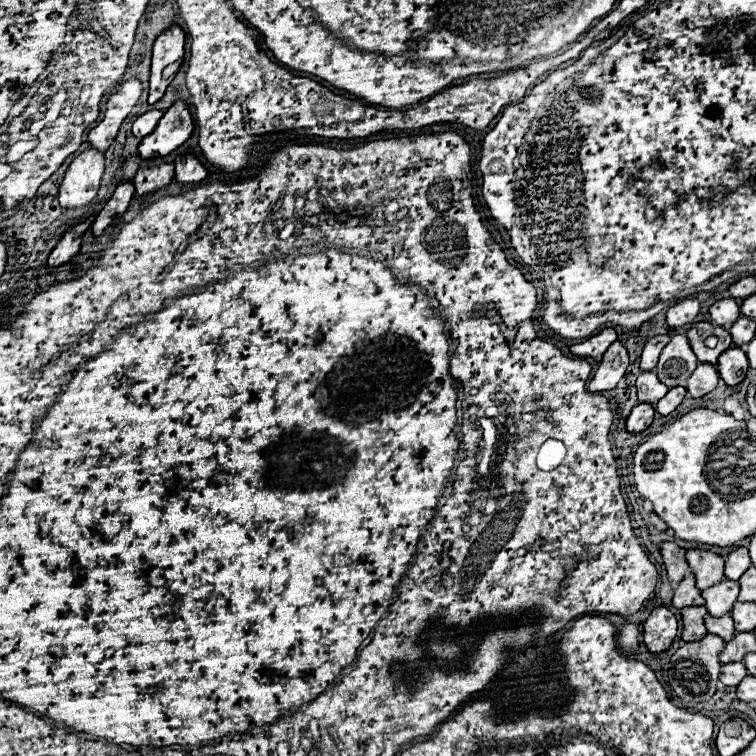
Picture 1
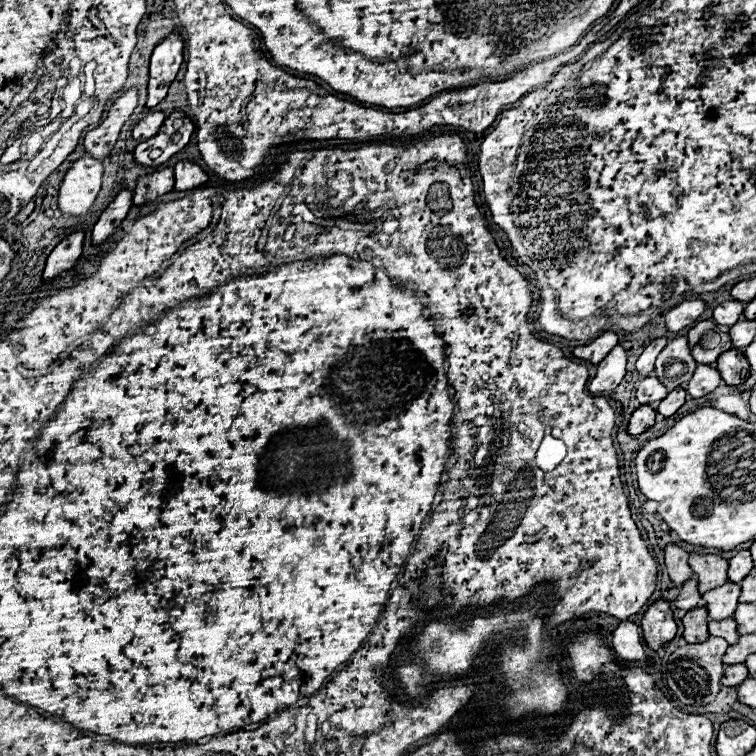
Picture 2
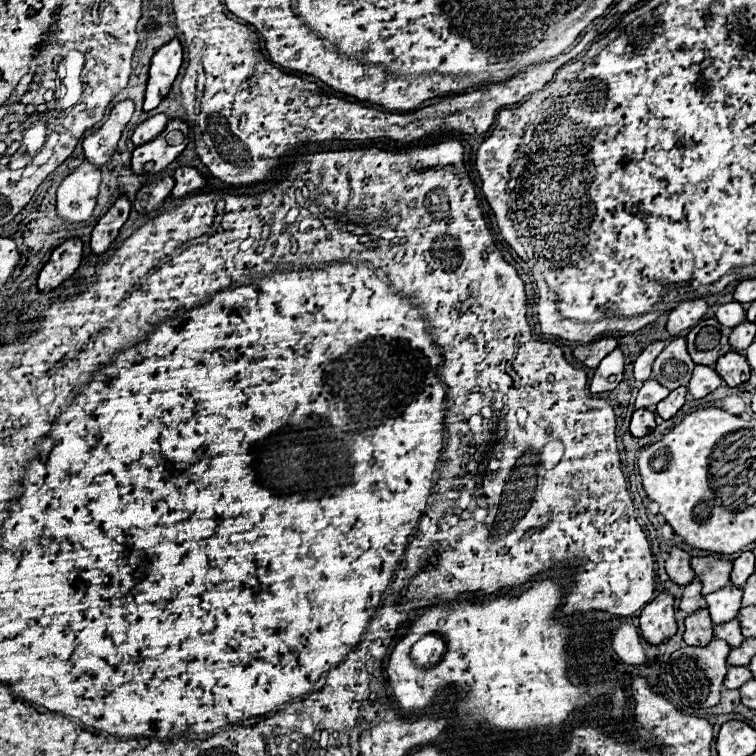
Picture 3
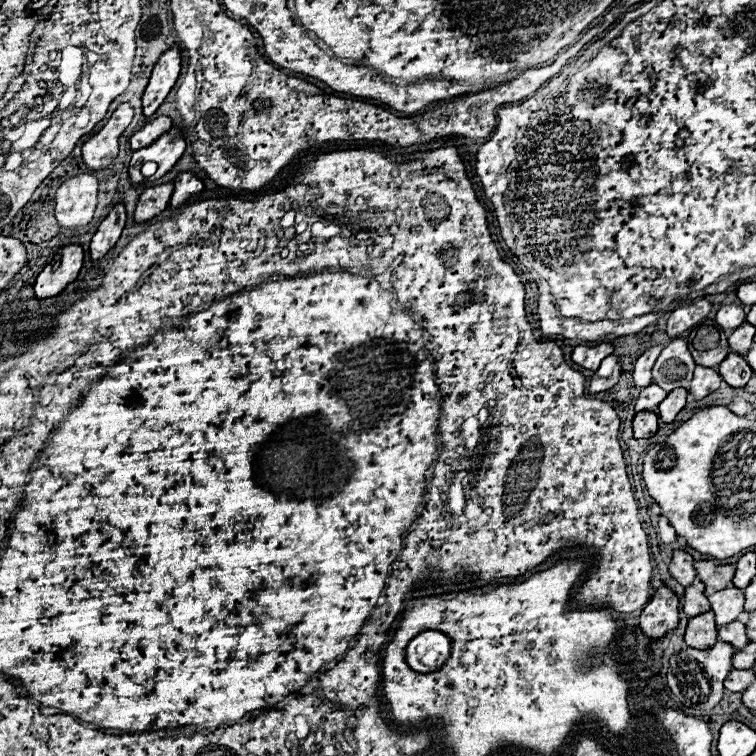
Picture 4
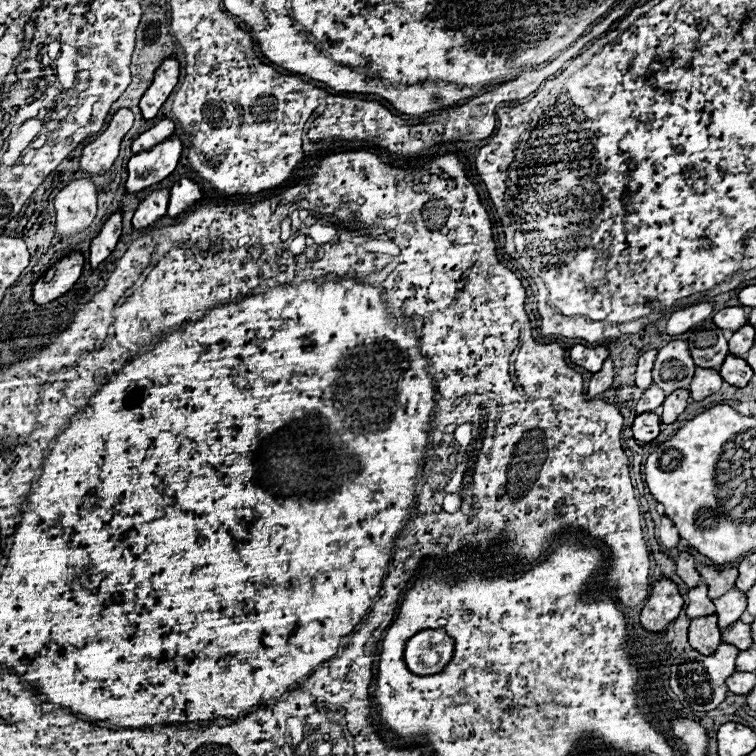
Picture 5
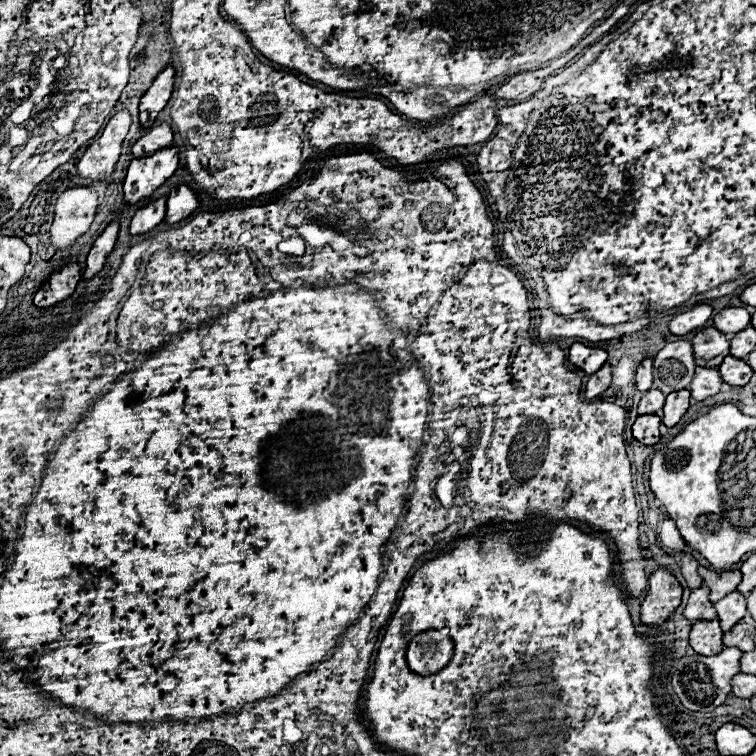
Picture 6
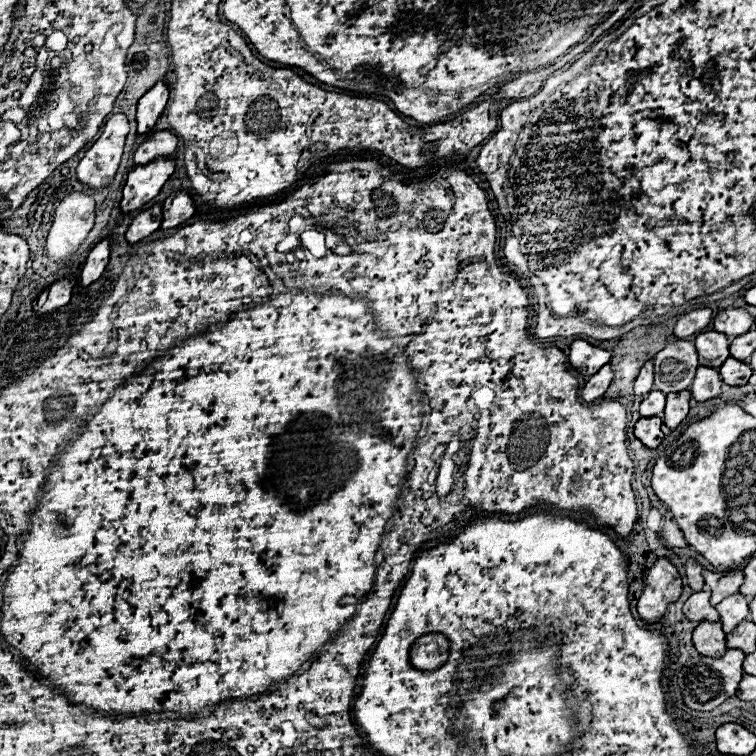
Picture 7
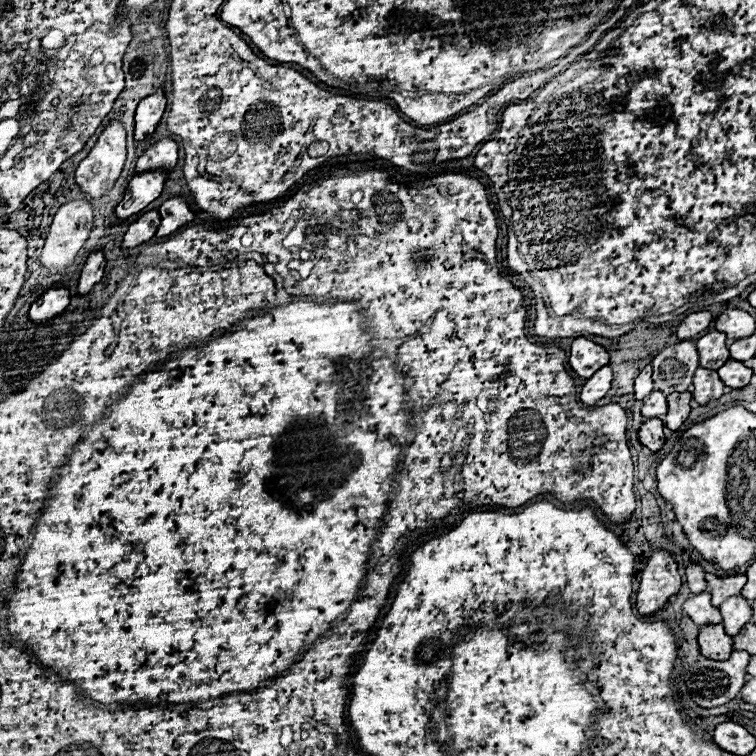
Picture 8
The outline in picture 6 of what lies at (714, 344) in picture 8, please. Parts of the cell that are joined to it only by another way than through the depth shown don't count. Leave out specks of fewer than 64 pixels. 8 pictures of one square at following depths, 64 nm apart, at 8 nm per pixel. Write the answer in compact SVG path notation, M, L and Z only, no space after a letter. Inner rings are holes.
M714 326L704 328L692 338L692 348L694 348L694 360L698 366L704 368L718 368L722 360L730 354L730 342L726 340L726 334L716 330Z

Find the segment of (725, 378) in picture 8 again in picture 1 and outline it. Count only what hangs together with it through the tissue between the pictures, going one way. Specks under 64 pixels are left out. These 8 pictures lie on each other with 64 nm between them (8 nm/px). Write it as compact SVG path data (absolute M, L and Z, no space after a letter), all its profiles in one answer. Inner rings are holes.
M734 346L728 348L720 358L718 358L718 374L720 378L728 384L740 384L746 378L746 370L748 370L748 358L744 354L742 348Z

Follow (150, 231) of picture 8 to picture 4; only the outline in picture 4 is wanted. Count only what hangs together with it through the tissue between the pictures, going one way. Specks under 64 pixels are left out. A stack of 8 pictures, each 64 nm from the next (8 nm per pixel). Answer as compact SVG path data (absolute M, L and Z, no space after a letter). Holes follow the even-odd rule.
M172 182L154 186L154 188L146 188L140 194L140 198L138 198L134 220L136 222L146 222L146 220L154 218L156 214L160 214L168 206L168 200L172 196L172 190L174 190L174 184Z

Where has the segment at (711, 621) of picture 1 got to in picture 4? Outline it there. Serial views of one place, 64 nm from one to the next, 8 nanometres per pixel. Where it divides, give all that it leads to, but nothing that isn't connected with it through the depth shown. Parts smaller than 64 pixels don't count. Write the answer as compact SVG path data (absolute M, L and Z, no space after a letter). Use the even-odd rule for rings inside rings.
M736 620L736 622L730 622L728 626L720 626L720 628L718 628L718 640L724 640L724 642L732 644L734 648L744 646L744 642L748 642L744 624Z

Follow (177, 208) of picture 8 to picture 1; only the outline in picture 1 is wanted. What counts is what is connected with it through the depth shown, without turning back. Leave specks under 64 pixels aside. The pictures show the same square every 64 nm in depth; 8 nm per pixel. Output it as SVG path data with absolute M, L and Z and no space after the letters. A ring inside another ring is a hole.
M194 154L178 156L174 164L176 164L176 180L182 184L200 182L208 176L208 170L204 168L204 164Z

